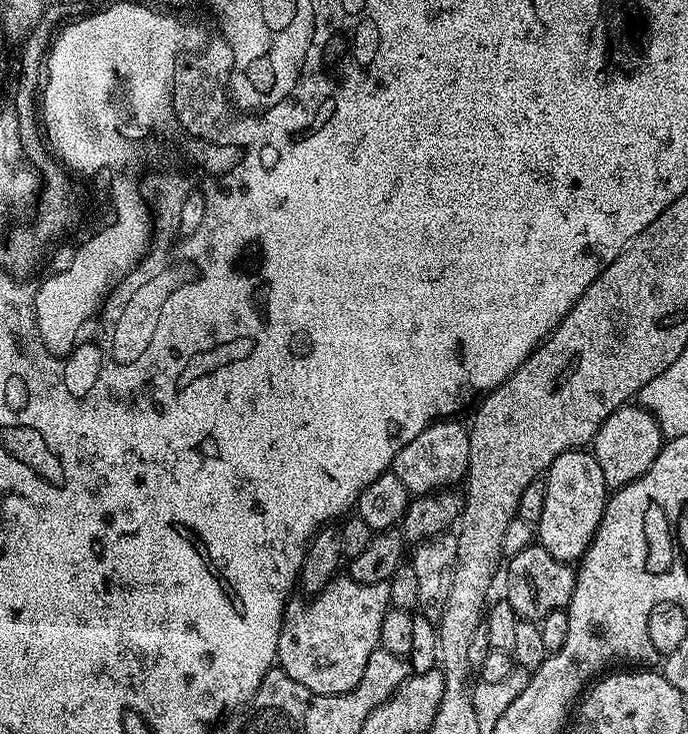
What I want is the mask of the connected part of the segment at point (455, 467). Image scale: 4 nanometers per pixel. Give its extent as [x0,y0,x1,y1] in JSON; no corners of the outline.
[391,418,470,497]

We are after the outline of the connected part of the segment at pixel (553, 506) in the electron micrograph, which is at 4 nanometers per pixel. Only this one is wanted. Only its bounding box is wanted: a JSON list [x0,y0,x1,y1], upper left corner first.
[534,450,610,562]

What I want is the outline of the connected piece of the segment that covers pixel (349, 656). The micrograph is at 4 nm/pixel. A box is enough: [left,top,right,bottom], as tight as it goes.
[276,574,391,696]

